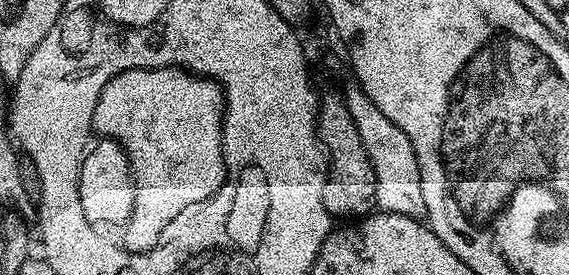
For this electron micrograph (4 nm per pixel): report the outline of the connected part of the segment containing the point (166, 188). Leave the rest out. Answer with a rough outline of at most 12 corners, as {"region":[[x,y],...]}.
{"region":[[187,69],[115,75],[93,133],[136,197],[148,253],[225,183],[225,93]]}

